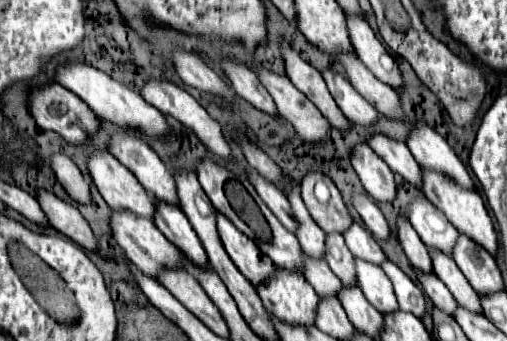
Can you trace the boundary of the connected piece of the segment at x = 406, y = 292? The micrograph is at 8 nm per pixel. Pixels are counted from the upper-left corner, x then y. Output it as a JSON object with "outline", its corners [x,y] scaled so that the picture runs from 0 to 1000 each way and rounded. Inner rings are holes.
{"outline":[[[767,757],[759,768],[751,768],[751,786],[779,845],[787,903],[795,915],[811,915],[822,933],[830,933],[838,921],[838,874],[834,874],[834,856],[826,850],[826,839],[815,833],[815,821],[803,804],[795,804],[795,792],[787,792]]]}

